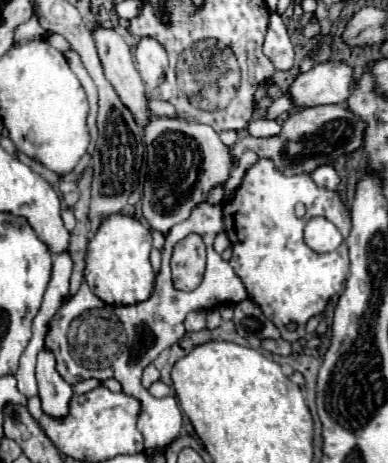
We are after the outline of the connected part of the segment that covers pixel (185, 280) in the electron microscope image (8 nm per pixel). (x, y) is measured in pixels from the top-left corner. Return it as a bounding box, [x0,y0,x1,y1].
[170,234,206,290]

